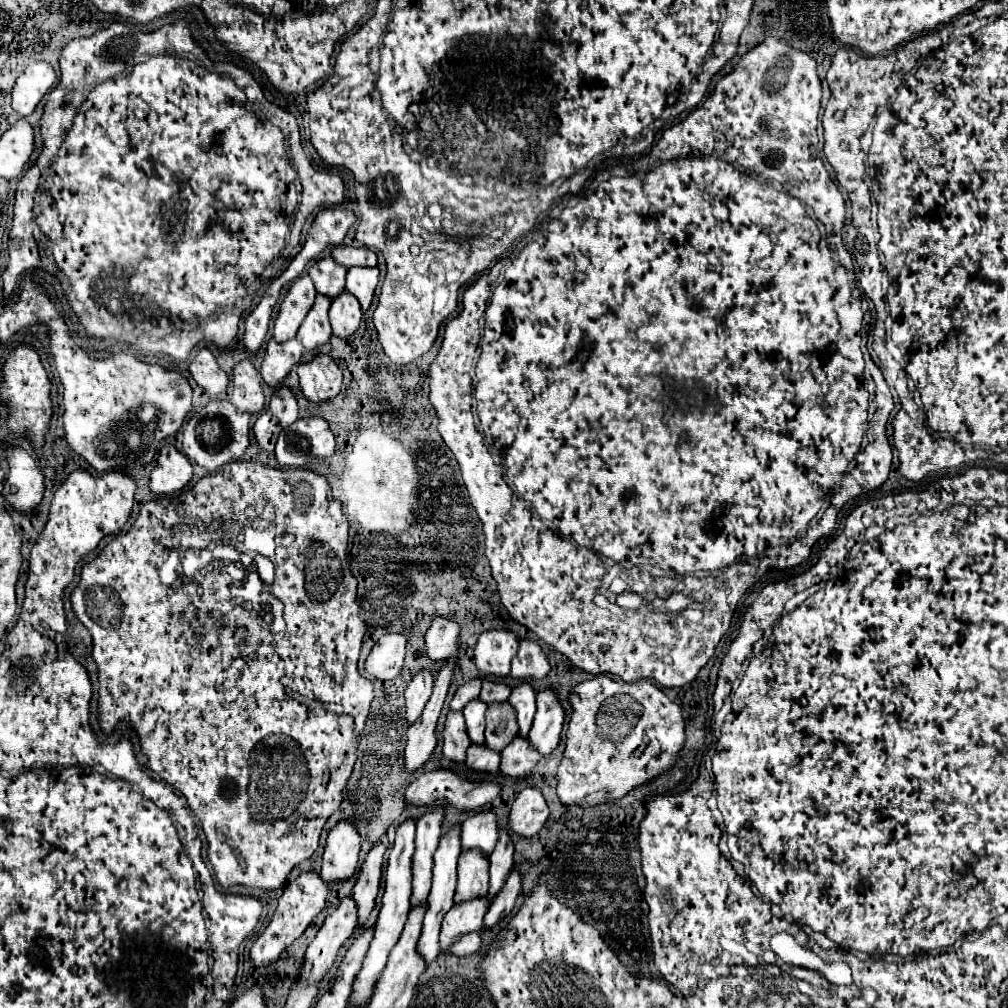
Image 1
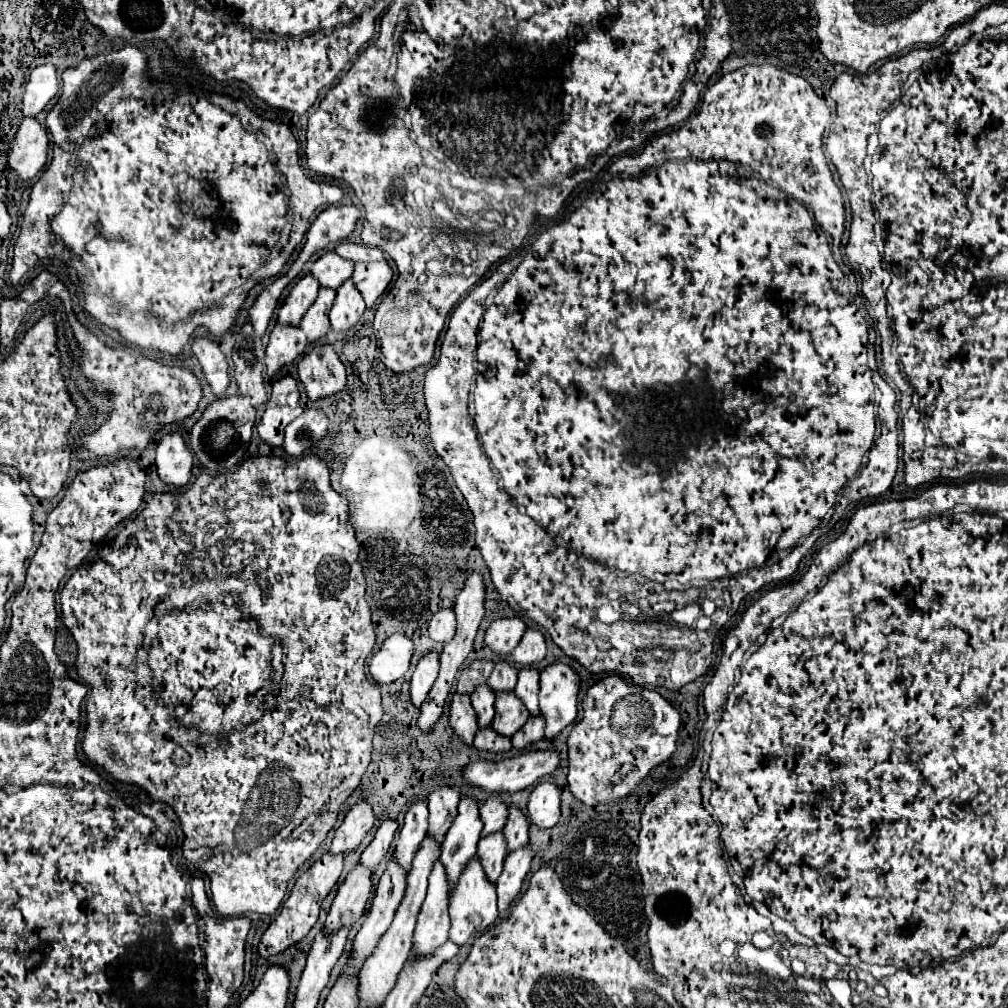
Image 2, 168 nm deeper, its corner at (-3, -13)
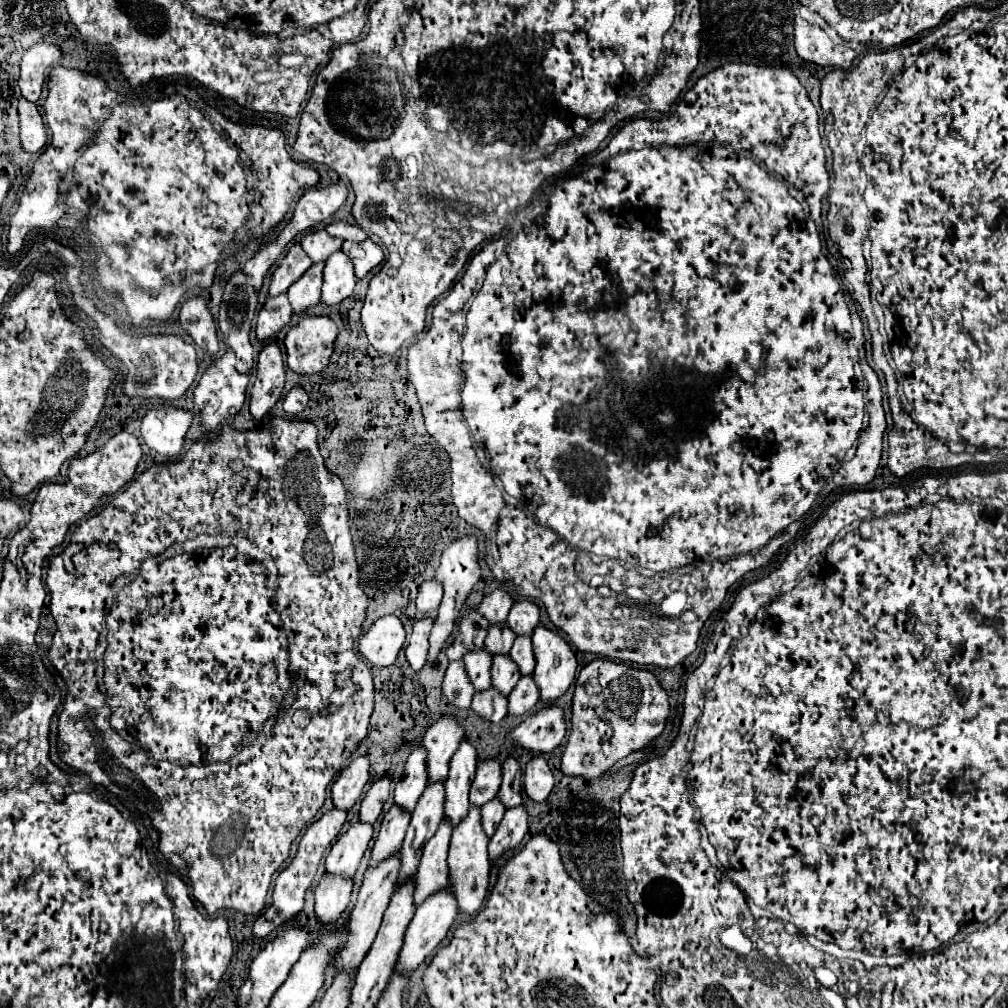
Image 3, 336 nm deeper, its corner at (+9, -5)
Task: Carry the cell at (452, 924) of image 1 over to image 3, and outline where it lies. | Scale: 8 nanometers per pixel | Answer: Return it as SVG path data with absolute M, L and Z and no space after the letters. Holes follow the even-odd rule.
M470 807L468 817L452 831L450 853L448 853L448 881L450 891L458 903L458 913L474 915L482 909L488 891L488 877L490 875L490 861L488 861L488 837L480 825L480 809Z

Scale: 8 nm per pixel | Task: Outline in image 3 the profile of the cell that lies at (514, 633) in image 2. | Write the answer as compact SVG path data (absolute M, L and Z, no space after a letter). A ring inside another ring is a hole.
M494 591L482 599L478 611L480 615L484 615L484 619L488 619L490 625L496 625L496 623L506 623L510 607L512 607L510 595L504 591Z

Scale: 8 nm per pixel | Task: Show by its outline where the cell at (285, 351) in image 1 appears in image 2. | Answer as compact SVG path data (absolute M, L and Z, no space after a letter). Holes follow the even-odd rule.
M276 323L266 345L268 375L276 375L284 365L300 359L306 349L306 335L296 325Z

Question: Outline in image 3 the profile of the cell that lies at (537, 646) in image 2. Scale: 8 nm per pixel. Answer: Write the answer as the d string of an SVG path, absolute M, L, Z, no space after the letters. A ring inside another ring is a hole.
M520 601L514 603L510 615L508 615L508 627L520 637L520 635L532 635L540 621L540 609L532 601Z

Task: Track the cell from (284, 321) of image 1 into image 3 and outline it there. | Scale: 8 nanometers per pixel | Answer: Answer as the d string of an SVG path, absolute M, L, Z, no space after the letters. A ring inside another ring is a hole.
M294 243L292 249L286 253L286 257L280 261L278 269L274 271L274 277L270 283L270 297L286 293L288 287L296 283L296 279L300 279L300 275L304 275L310 269L310 265L312 261L308 259L308 255L302 251L298 243Z

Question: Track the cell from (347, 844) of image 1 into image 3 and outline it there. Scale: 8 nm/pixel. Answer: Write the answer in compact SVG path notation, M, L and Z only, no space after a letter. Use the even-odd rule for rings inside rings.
M356 757L350 767L346 767L336 783L332 785L332 801L334 807L340 807L340 811L350 811L362 797L364 785L368 783L368 757Z

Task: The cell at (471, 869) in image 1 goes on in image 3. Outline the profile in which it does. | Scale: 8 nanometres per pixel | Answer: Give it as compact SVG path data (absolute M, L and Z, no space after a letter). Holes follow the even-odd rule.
M492 799L490 803L486 803L482 807L482 827L484 827L484 833L492 837L502 817L504 817L504 807L502 807L502 803L498 799Z

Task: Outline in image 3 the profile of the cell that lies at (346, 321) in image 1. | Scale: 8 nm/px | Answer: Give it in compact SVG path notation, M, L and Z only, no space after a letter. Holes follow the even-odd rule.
M334 253L324 267L324 285L322 285L322 303L338 305L348 299L354 291L356 277L352 261L342 253Z

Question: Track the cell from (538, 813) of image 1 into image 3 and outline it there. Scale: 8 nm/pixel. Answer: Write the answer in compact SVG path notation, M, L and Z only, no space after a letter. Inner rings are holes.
M544 757L530 759L524 771L524 793L534 803L542 803L548 799L552 787L554 787L554 777L546 759Z

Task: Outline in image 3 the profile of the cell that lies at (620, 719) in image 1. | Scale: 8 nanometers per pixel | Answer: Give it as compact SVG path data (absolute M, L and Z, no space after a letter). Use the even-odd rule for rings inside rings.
M610 659L590 661L576 679L570 717L572 727L562 753L562 773L568 777L584 777L586 781L602 777L616 761L644 749L656 739L664 731L668 713L668 695L650 671ZM588 679L596 679L602 687L598 695L586 693L584 683Z

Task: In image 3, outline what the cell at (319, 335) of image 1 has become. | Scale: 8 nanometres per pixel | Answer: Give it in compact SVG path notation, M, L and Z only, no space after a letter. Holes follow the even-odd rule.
M324 263L312 265L290 289L288 299L292 303L294 313L304 313L306 309L320 303L320 287L322 287L322 269Z

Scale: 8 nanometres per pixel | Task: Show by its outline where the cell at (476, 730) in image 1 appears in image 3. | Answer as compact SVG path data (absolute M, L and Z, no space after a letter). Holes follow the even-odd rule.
M484 649L464 655L466 675L474 685L474 691L486 691L490 687L490 665L492 665L492 655L488 655Z

